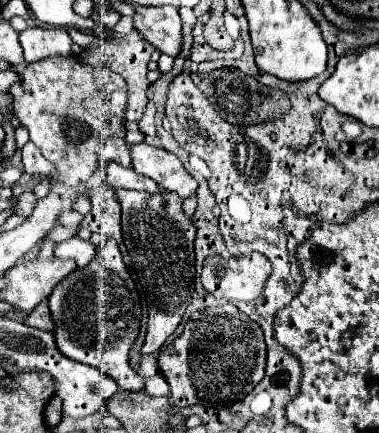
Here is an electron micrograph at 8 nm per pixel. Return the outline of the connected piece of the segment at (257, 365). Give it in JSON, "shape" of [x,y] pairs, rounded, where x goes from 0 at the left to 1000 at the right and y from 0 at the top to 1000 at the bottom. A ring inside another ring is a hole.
{"shape":[[[591,700],[575,709],[549,709],[528,718],[517,737],[501,737],[485,751],[480,774],[470,774],[449,797],[438,797],[417,820],[417,852],[449,889],[454,926],[470,940],[602,940],[623,926],[639,926],[665,898],[691,880],[702,848],[702,792],[681,746],[670,746],[654,727],[644,727],[617,700]]]}

